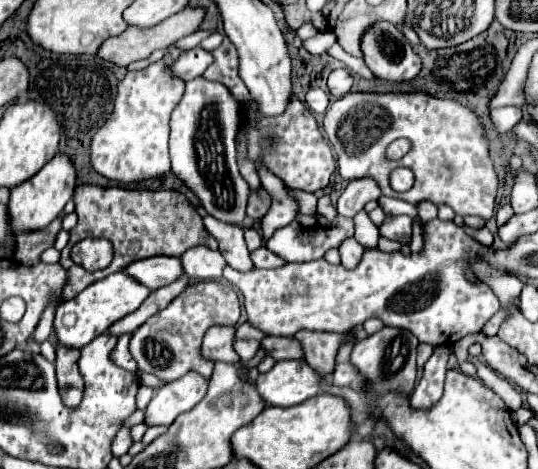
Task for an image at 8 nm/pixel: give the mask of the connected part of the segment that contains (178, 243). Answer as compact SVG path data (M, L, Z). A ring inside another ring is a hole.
M81 184L75 188L75 214L77 214L77 226L69 232L71 238L67 246L61 250L59 264L69 272L69 284L65 284L61 292L61 302L71 300L81 290L85 290L89 284L103 280L105 276L113 272L121 272L127 268L127 264L143 258L151 258L157 254L165 256L181 256L191 246L207 246L211 250L217 250L217 242L209 232L205 232L203 218L199 216L197 208L189 202L189 198L181 190L147 190L147 188L123 188L123 186L93 186L93 184ZM87 236L103 236L113 244L113 262L99 272L87 272L81 266L77 266L71 258L71 246Z

